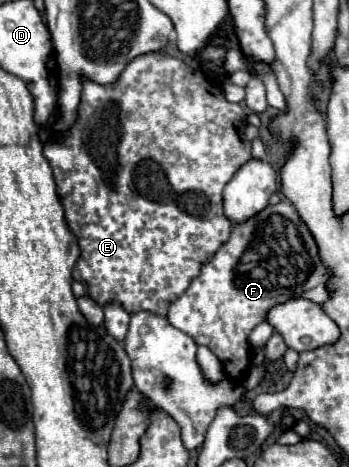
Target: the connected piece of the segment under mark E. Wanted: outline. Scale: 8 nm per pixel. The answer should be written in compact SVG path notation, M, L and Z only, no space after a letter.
M150 52L134 58L126 64L122 74L112 84L96 84L88 78L82 80L82 96L78 104L78 118L72 128L62 134L56 134L50 142L44 144L44 156L50 162L58 186L58 194L62 206L66 210L66 222L70 230L78 236L80 258L74 266L74 280L88 286L88 296L100 306L108 302L120 302L126 312L134 314L140 310L166 316L170 304L190 286L190 282L198 276L204 262L208 262L216 250L230 238L232 224L222 212L222 190L232 180L232 176L250 160L250 142L244 138L246 128L246 112L240 104L232 104L224 98L222 90L206 78L200 68L188 66L180 58L172 58L166 52Z

